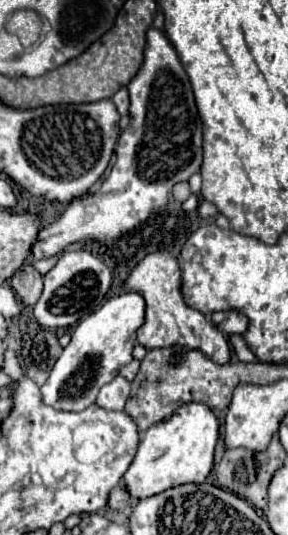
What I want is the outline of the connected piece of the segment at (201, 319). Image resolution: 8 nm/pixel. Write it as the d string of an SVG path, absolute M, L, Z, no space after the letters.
M167 250L147 254L129 272L123 288L127 292L137 292L145 298L145 322L137 330L137 342L145 348L161 348L161 346L173 346L173 344L189 346L205 352L217 364L229 362L231 348L225 334L205 314L185 304L179 286L181 286L181 270L179 270L177 258Z

